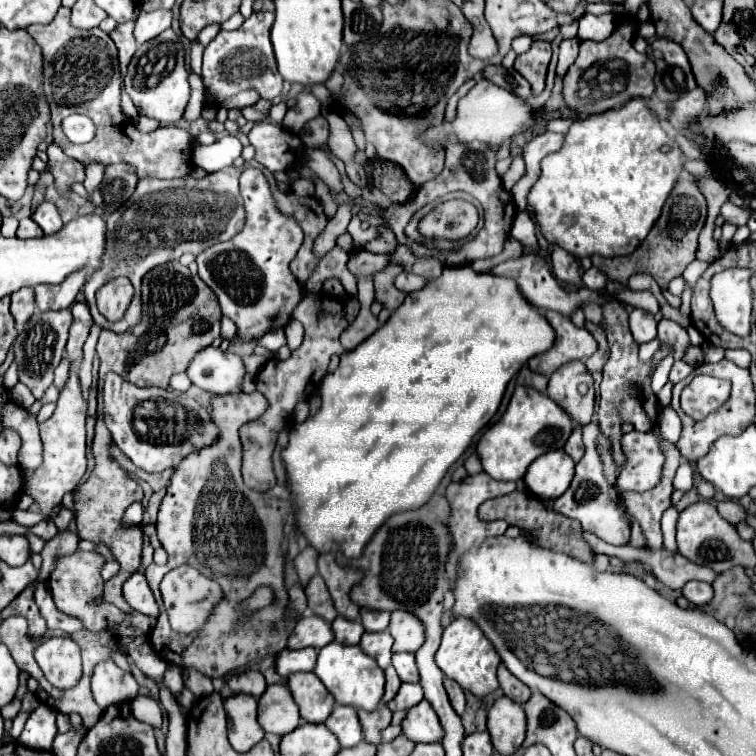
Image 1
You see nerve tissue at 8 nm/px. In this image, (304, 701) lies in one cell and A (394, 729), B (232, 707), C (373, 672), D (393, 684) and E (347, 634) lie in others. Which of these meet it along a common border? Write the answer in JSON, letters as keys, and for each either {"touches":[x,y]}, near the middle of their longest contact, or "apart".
{"A":"apart","B":"apart","C":{"touches":[325,686]},"D":"apart","E":"apart"}

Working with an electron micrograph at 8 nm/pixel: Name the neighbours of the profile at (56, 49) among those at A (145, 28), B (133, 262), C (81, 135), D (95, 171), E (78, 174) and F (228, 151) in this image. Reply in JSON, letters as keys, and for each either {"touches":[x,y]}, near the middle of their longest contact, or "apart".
{"A":"apart","B":{"touches":[164,179]},"C":{"touches":[83,115]},"D":{"touches":[96,162]},"E":{"touches":[68,156]},"F":{"touches":[191,157]}}

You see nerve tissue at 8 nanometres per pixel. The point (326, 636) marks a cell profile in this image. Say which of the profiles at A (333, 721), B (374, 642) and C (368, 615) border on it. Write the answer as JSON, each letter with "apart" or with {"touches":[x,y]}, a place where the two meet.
{"A":"apart","B":"apart","C":"apart"}

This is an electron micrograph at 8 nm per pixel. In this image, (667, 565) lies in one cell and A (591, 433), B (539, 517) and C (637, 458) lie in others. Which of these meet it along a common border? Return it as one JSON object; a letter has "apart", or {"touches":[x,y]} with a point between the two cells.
{"A":{"touches":[604,540]},"B":{"touches":[588,543]},"C":"apart"}

